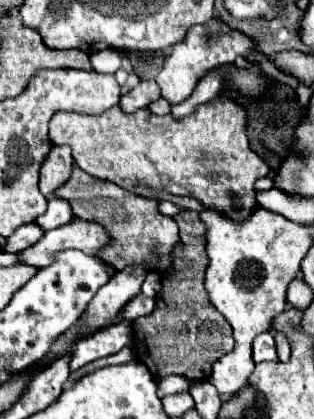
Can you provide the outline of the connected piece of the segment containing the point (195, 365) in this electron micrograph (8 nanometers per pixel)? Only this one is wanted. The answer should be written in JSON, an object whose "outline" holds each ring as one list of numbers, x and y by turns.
{"outline":[[180,211,174,215,180,227,180,241,174,247,174,261,162,273,162,291,156,295,156,309,150,315,132,321,134,357,148,367,156,381,168,375,182,375,188,381,206,381,212,365,234,349,232,327,210,303,204,289,206,255,206,223,196,211]]}

